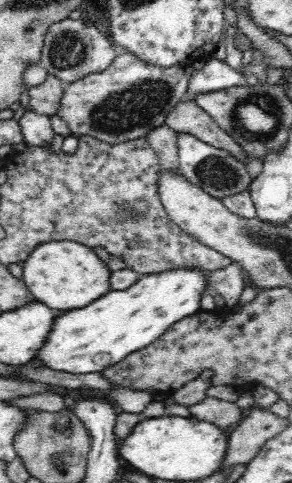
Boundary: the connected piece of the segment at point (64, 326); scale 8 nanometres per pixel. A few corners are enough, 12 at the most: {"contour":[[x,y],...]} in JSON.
{"contour":[[201,267],[59,314],[37,357],[104,372],[201,311]]}

